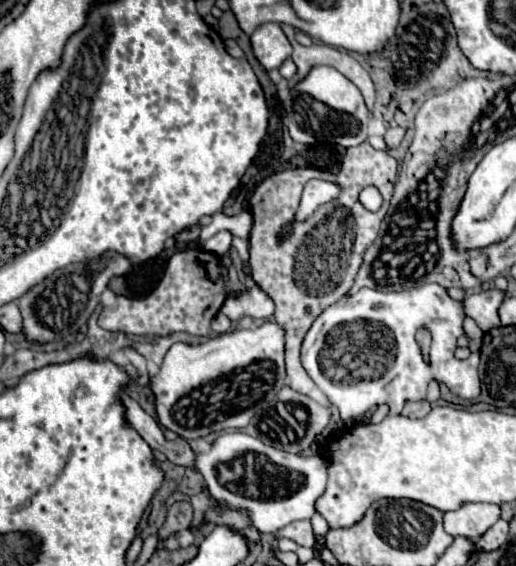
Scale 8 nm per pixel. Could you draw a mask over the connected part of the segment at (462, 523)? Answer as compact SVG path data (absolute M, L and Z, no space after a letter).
M466 504L456 512L444 514L446 532L452 536L464 536L468 540L478 540L498 520L500 520L498 504Z

